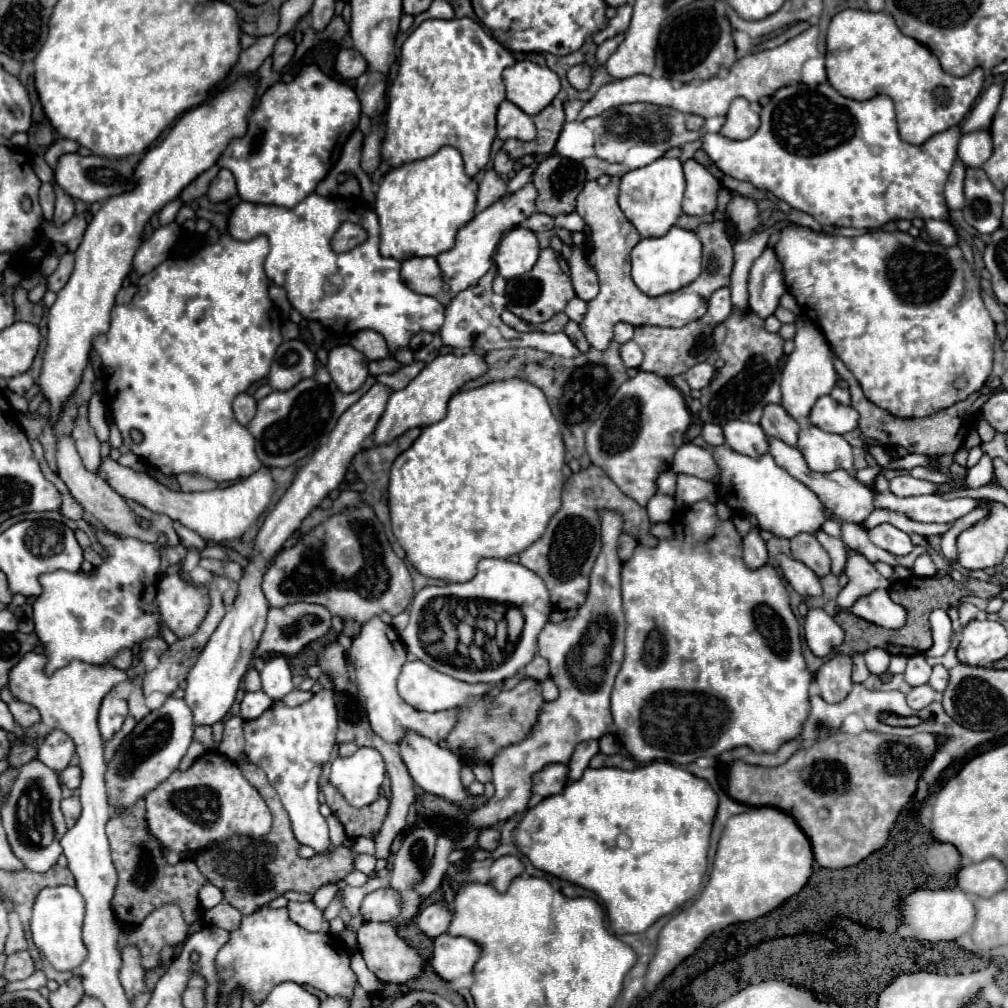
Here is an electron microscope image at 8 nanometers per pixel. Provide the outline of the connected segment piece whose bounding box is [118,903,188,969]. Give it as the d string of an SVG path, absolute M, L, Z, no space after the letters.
M166 903L154 909L132 933L120 933L118 947L134 943L142 951L142 965L156 969L162 961L162 951L174 947L188 937L188 923L184 921L182 907L178 903Z

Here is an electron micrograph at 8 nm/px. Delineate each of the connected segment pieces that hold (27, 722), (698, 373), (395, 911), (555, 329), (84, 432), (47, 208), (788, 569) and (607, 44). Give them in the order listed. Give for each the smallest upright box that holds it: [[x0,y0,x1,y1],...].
[[8,701,40,729],[686,361,716,389],[360,885,404,923],[538,313,568,333],[72,403,100,469],[40,183,56,221],[778,555,822,597],[596,33,624,65]]

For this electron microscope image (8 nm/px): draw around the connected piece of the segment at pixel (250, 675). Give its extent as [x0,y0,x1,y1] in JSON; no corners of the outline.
[244,667,260,693]

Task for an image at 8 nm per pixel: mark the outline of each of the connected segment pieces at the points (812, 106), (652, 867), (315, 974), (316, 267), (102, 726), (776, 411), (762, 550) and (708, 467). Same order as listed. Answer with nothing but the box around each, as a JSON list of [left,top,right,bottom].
[[702,83,960,229],[514,761,718,937],[216,907,356,1005],[228,193,444,351],[98,695,128,743],[760,405,800,447],[744,527,768,569],[672,443,720,481]]

